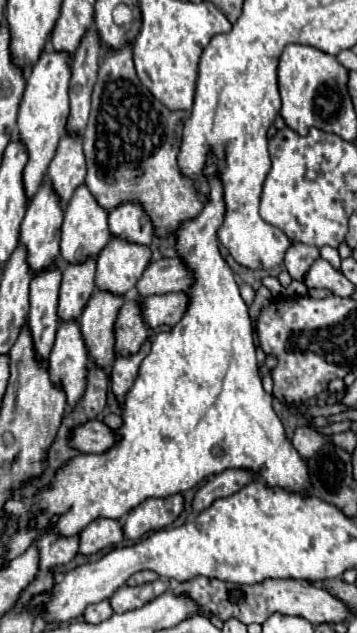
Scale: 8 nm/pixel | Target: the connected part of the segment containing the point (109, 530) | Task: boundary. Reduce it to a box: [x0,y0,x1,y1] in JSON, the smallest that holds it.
[80,518,122,554]

